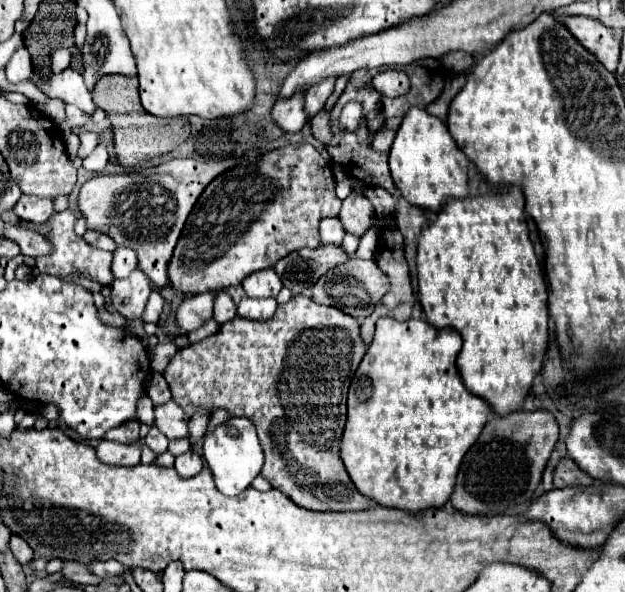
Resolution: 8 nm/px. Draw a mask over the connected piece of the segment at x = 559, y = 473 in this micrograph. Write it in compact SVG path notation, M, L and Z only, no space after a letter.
M561 459L557 469L555 469L555 477L553 477L553 485L557 489L563 489L563 487L569 487L569 485L581 485L581 487L587 487L587 485L593 485L595 479L591 479L585 471L579 471L577 463L571 461L571 459Z

